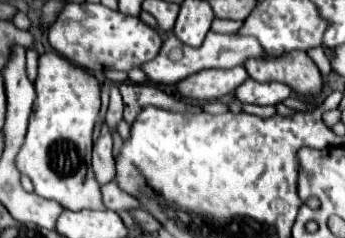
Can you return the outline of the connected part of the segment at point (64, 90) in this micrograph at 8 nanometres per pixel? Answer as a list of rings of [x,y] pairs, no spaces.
[[[49,51],[39,55],[35,91],[37,99],[29,117],[25,143],[17,155],[17,169],[33,181],[39,197],[55,199],[65,209],[105,209],[99,187],[85,187],[93,127],[101,109],[99,81],[85,69],[71,65],[59,53]]]

